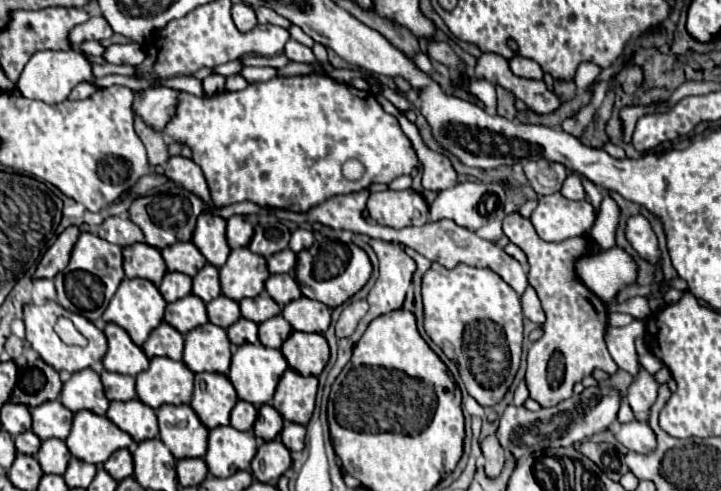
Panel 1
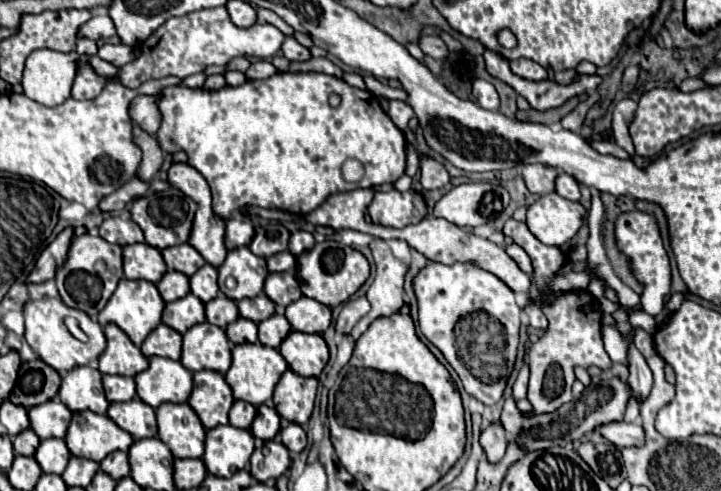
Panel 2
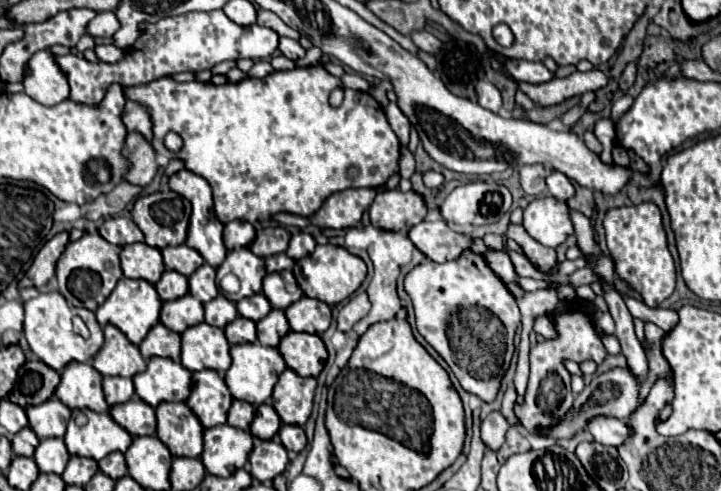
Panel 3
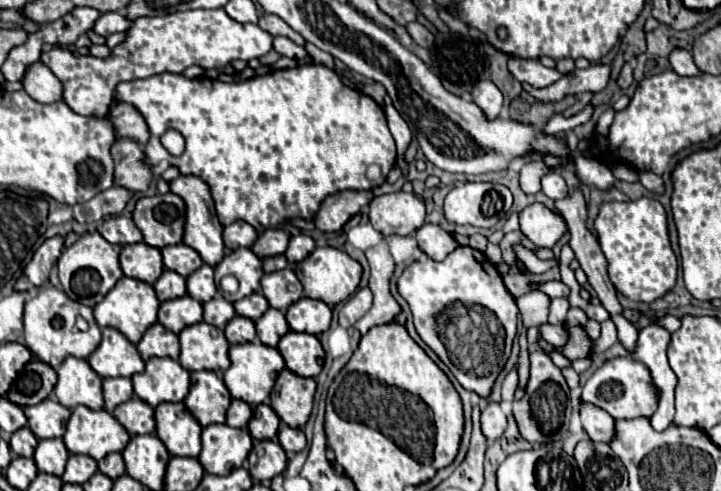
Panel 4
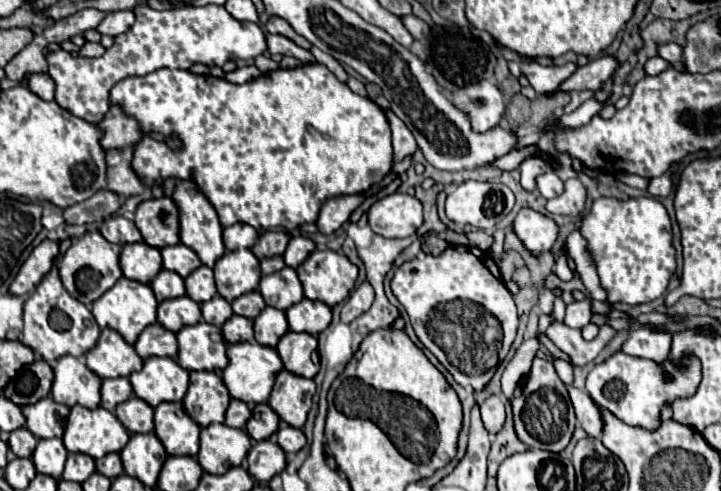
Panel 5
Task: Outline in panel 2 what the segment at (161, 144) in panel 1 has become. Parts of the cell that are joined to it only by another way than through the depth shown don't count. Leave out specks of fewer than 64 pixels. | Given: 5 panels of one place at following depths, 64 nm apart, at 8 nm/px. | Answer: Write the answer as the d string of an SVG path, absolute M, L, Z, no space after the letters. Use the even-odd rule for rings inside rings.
M134 126L134 130L132 130L132 138L134 138L134 144L142 150L142 162L138 166L136 176L142 182L150 182L152 176L160 170L164 154L162 154L162 150L158 146L158 140L154 136L146 134L144 130L138 130L138 126Z

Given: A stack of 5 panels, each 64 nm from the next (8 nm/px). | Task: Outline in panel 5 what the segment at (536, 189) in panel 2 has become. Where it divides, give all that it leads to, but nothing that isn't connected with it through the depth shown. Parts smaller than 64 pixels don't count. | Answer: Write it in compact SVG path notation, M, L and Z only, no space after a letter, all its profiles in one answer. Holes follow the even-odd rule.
M526 158L520 164L520 172L522 172L522 186L526 190L534 190L536 188L536 176L544 174L548 170L546 162L542 158Z

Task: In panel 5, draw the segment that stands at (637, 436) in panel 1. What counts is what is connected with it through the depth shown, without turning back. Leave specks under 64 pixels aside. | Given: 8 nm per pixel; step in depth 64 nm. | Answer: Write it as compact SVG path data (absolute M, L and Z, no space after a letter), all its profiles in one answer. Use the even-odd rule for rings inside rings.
M566 386L568 394L570 394L570 402L576 410L576 418L582 424L582 428L586 430L588 436L600 438L602 434L602 416L600 410L594 406L594 402L586 396L584 390L578 390L574 386Z

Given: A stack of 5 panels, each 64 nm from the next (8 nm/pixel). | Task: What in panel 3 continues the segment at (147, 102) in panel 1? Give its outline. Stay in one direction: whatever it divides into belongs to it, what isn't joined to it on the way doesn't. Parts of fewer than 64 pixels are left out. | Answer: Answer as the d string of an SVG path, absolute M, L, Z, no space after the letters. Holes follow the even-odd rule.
M126 102L124 112L122 112L122 122L128 128L128 132L138 132L148 142L152 140L150 114L146 114L146 110L142 110L142 106L134 106L134 102Z

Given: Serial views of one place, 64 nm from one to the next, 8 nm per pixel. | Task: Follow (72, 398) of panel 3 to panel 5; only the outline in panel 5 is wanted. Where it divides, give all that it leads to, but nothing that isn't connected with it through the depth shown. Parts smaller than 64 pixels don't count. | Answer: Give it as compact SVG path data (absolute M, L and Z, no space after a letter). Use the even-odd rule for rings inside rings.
M60 356L54 366L54 382L52 382L52 398L66 406L100 406L100 384L102 380L86 368L82 358L76 356Z

